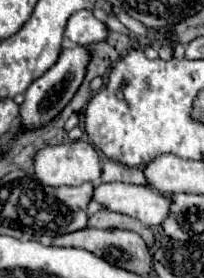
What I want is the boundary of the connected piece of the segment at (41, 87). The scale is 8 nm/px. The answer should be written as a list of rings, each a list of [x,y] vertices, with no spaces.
[[[75,46],[71,50],[63,48],[57,64],[49,68],[41,78],[37,78],[25,92],[25,102],[21,106],[21,124],[25,128],[39,128],[49,124],[53,118],[57,118],[59,112],[69,104],[69,100],[75,96],[77,88],[81,86],[87,64],[89,64],[89,52],[83,46]]]

